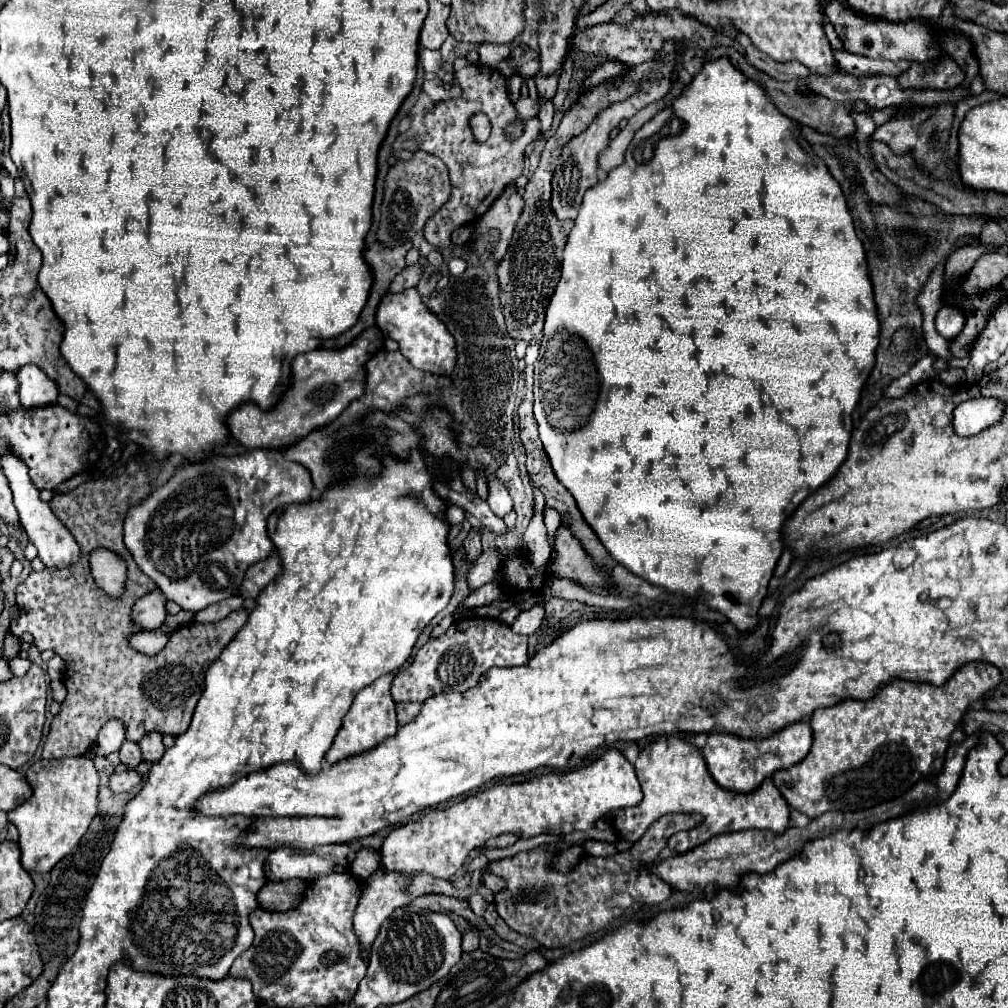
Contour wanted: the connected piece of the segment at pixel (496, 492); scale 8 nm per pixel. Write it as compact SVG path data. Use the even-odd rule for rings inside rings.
M497 479L489 481L489 499L487 499L491 511L497 515L497 517L505 517L513 511L513 501L511 501L511 495L509 491L505 489L505 485Z

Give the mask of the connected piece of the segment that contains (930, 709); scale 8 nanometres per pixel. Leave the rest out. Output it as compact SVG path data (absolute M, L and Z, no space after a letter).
M969 663L969 665L961 667L961 669L959 669L945 685L941 685L941 687L935 687L935 685L929 685L929 683L893 681L893 683L889 683L883 691L879 691L879 693L877 693L873 699L869 699L869 701L847 699L847 701L837 703L835 707L817 709L817 711L813 713L813 717L811 717L813 747L811 747L807 759L801 761L799 765L793 765L791 769L781 769L779 773L775 773L775 775L773 775L773 783L775 783L775 787L781 791L781 795L785 797L785 801L787 801L793 809L797 809L797 811L809 815L811 819L815 819L815 817L819 817L819 815L823 815L823 813L827 813L827 811L843 811L843 813L845 813L845 811L863 811L863 809L867 809L867 807L871 809L871 807L877 807L877 805L881 805L881 803L893 801L893 799L897 799L897 797L901 797L903 793L907 793L919 779L923 779L923 777L933 777L933 775L937 775L937 773L943 769L945 751L947 751L947 745L949 745L949 737L951 737L951 733L955 731L955 727L961 723L965 711L969 709L969 705L971 705L973 701L977 701L977 699L981 699L985 693L993 691L999 683L1001 683L1001 673L997 671L997 667L993 667L993 665L989 665L989 663Z

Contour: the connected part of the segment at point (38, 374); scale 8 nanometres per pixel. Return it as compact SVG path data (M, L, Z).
M25 365L15 373L19 387L19 399L21 399L21 407L45 407L49 403L55 403L59 391L57 391L57 383L53 383L53 379L49 379L37 365Z

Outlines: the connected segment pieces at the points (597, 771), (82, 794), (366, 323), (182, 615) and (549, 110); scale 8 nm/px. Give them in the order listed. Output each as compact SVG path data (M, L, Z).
M609 749L597 761L569 773L549 773L535 777L535 781L515 785L501 783L449 809L431 811L417 821L393 829L379 849L381 865L409 879L413 879L415 873L451 879L451 875L463 867L465 859L491 837L511 833L519 839L531 839L543 833L569 835L573 831L589 831L599 817L615 809L635 807L641 799L643 791L635 777L635 767L619 751Z
M61 757L35 761L27 769L27 779L33 787L33 797L9 811L9 821L19 829L23 869L29 873L49 873L79 845L97 815L99 773L87 757Z
M405 241L393 249L385 249L381 247L381 243L373 243L371 247L367 247L365 251L365 259L367 263L371 265L373 269L373 289L371 289L371 295L369 295L369 301L359 317L359 321L349 329L345 331L343 335L339 335L337 339L329 339L323 343L325 349L341 349L345 345L349 345L361 331L365 331L367 327L373 327L375 325L375 313L377 313L377 307L383 299L383 295L389 291L389 285L391 281L405 269L405 255L407 251L413 247L411 241Z
M181 610L179 613L175 615L168 614L165 620L165 624L167 624L172 629L177 629L192 622L194 612Z
M545 103L543 105L543 109L539 111L539 121L541 121L541 133L539 133L539 137L537 137L537 141L543 141L543 137L545 137L545 133L547 131L551 131L551 123L553 123L553 115L555 115L555 111L553 111L553 103Z

